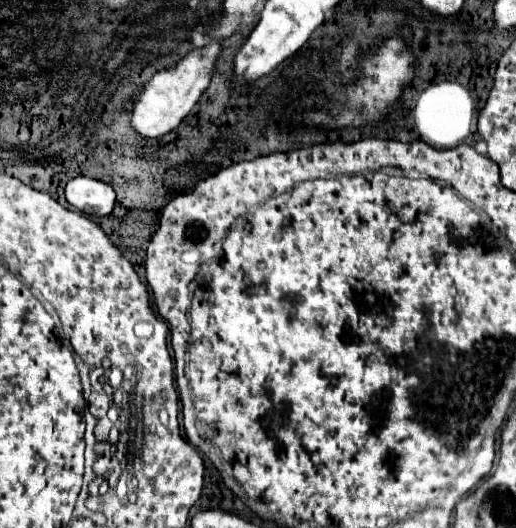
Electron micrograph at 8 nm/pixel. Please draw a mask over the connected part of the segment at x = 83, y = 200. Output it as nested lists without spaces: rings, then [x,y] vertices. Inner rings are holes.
[[[77,176],[67,182],[67,202],[87,216],[107,216],[115,206],[115,190],[95,178]]]

